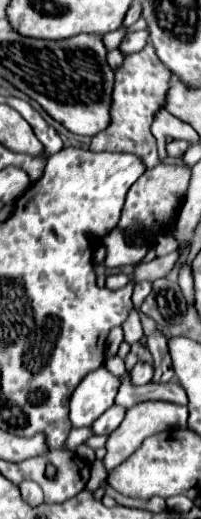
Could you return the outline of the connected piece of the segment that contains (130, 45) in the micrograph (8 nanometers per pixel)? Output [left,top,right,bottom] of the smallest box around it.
[119,30,149,54]

